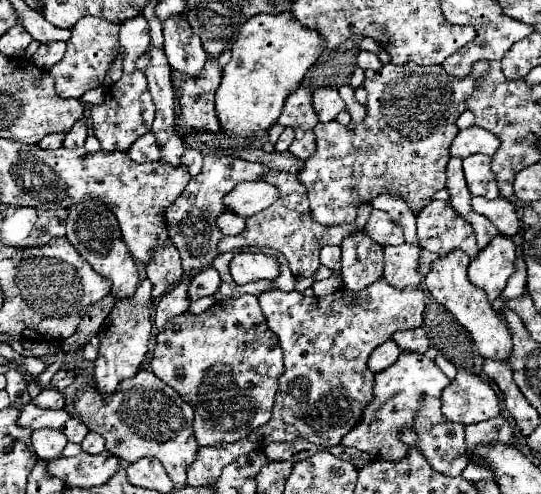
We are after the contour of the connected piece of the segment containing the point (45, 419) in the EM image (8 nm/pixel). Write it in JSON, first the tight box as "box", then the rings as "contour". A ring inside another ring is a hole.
{"box":[17,403,69,429],"contour":[[[33,403],[25,405],[21,409],[21,415],[17,419],[17,425],[21,427],[29,427],[29,429],[43,429],[43,427],[51,427],[51,429],[57,429],[61,427],[65,421],[69,419],[69,413],[59,409],[59,411],[53,411],[53,409],[39,409],[35,407]]]}

